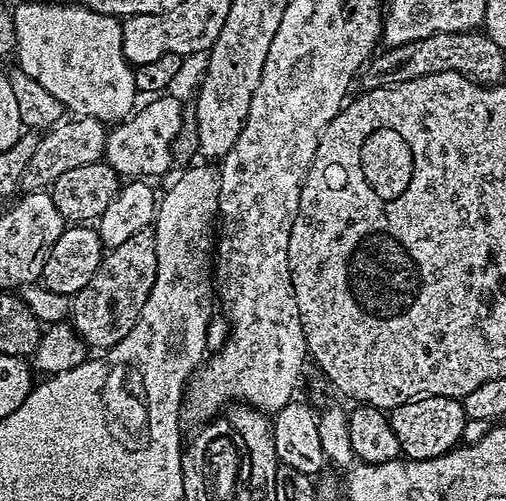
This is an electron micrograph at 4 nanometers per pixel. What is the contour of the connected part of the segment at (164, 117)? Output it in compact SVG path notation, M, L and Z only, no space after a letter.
M162 93L150 98L149 103L138 106L127 119L120 120L106 134L104 162L115 169L121 177L151 177L161 175L173 163L173 142L181 131L185 115L181 103L173 93Z

